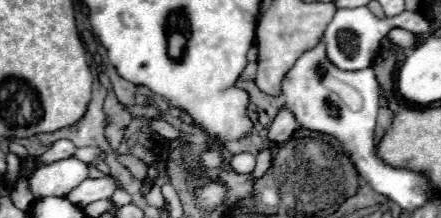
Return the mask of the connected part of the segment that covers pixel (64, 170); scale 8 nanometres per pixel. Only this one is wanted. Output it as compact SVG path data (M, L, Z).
M65 158L47 166L37 166L29 178L35 198L67 196L89 174L89 164L77 158Z

